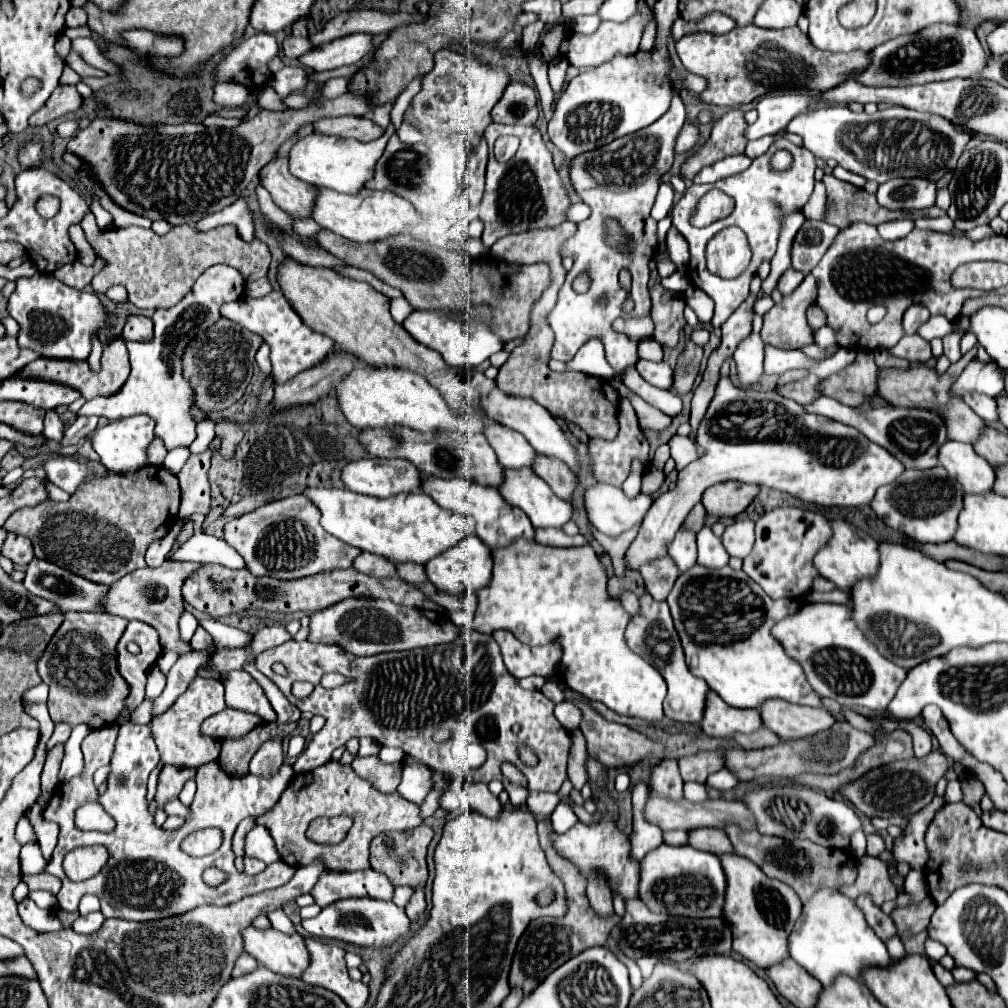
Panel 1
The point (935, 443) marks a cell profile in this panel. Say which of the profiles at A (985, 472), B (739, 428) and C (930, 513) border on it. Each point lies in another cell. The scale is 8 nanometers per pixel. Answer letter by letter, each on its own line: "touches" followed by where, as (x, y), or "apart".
A: touches (939, 451)
B: touches (860, 433)
C: touches (922, 469)

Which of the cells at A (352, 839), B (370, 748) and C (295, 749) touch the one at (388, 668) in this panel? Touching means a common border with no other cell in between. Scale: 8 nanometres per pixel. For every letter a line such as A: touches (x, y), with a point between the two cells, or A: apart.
A: touches (314, 768)
B: touches (373, 738)
C: touches (301, 751)

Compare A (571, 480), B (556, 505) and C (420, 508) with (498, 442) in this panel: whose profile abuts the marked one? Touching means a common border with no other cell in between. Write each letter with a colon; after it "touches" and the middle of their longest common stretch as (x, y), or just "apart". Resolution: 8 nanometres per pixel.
A: touches (534, 462)
B: touches (517, 470)
C: apart

